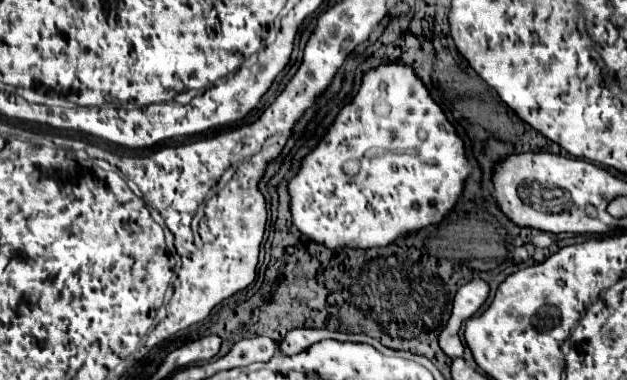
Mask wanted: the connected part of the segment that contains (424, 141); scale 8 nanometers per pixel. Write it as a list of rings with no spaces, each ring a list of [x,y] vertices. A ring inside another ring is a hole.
[[[383,64],[363,76],[359,94],[339,112],[325,140],[317,144],[305,158],[299,174],[289,182],[293,222],[309,240],[317,240],[329,248],[345,244],[355,248],[385,246],[397,240],[397,236],[405,236],[429,224],[439,224],[445,212],[457,202],[457,196],[461,196],[467,174],[469,162],[463,154],[463,142],[429,90],[409,66]],[[347,160],[361,162],[355,176],[343,172],[341,166]]]

